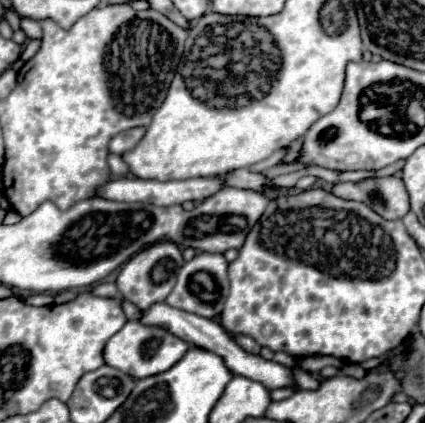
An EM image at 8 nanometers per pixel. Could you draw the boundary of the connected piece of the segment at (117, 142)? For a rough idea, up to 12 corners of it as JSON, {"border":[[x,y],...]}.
{"border":[[130,128],[110,140],[110,152],[130,152],[146,132]]}

